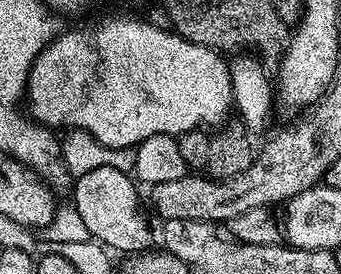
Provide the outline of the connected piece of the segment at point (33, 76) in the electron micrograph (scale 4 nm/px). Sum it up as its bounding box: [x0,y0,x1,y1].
[25,16,233,149]

